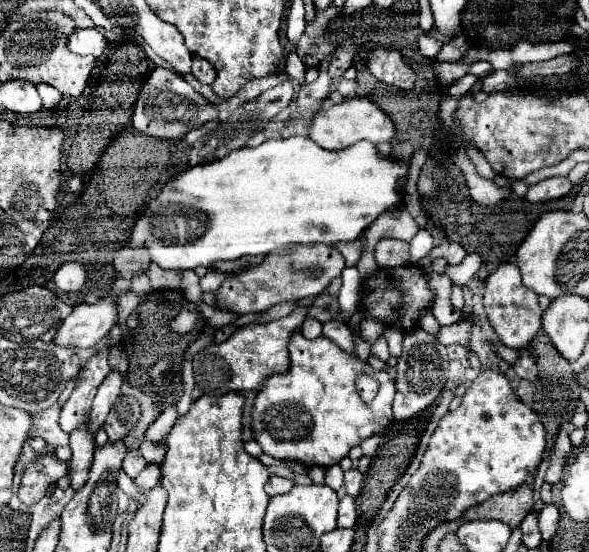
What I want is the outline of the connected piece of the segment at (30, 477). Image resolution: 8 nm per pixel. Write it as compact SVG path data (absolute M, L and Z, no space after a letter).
M40 455L36 461L30 461L22 473L18 491L20 501L26 505L38 503L46 495L48 487L64 475L68 475L68 465L64 461L56 455Z

